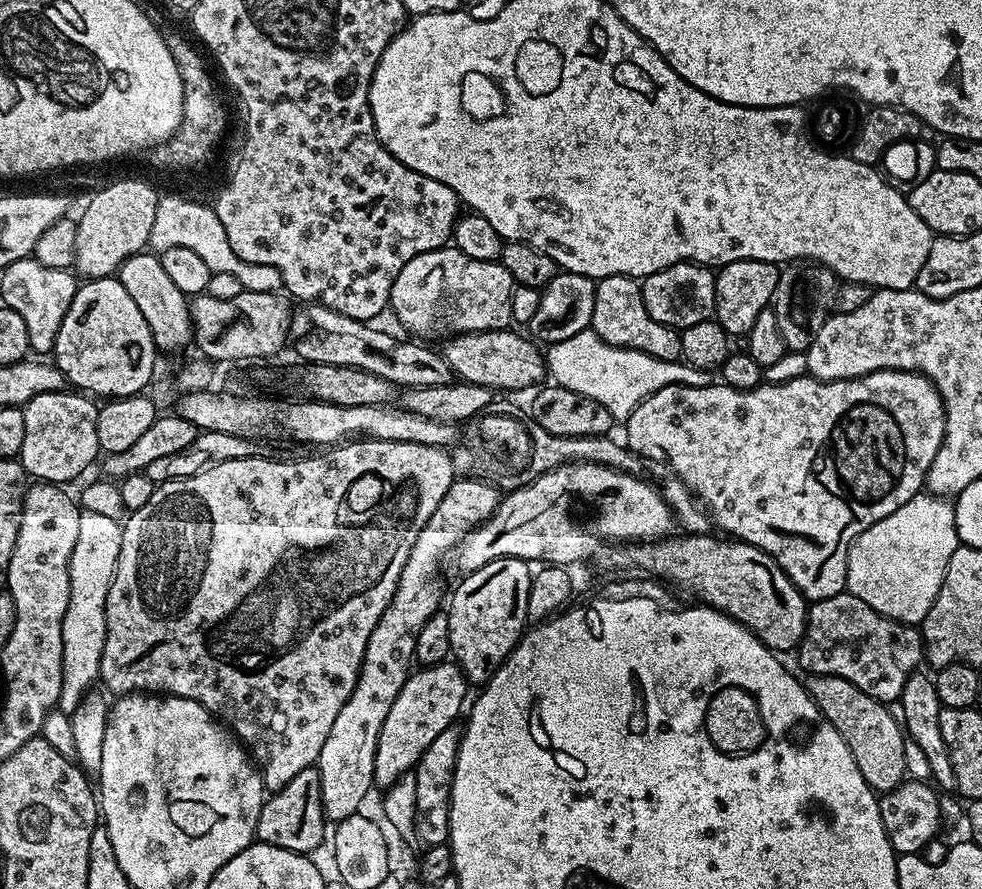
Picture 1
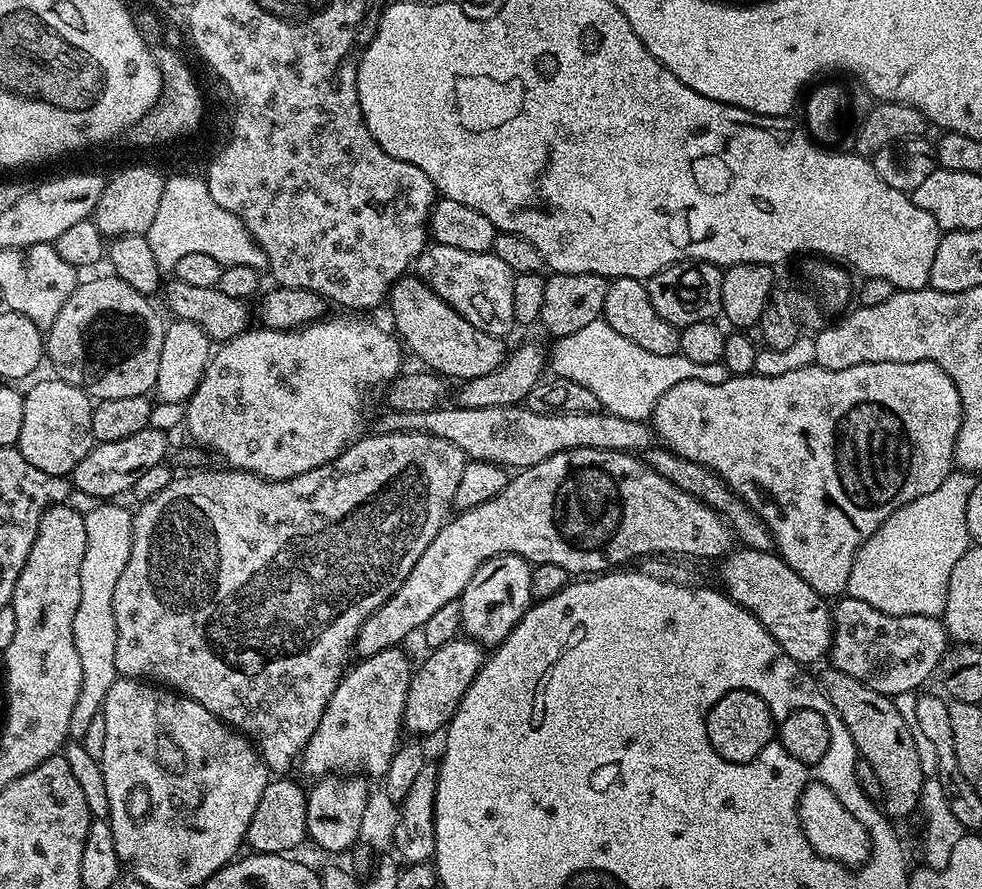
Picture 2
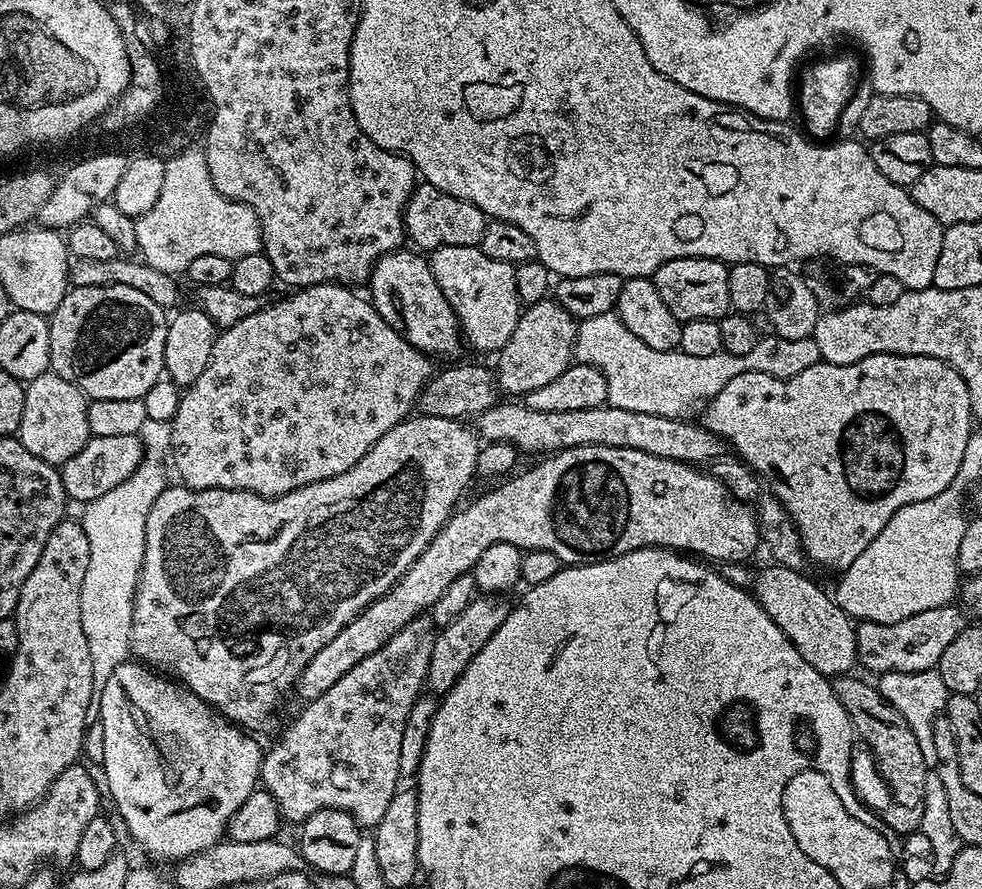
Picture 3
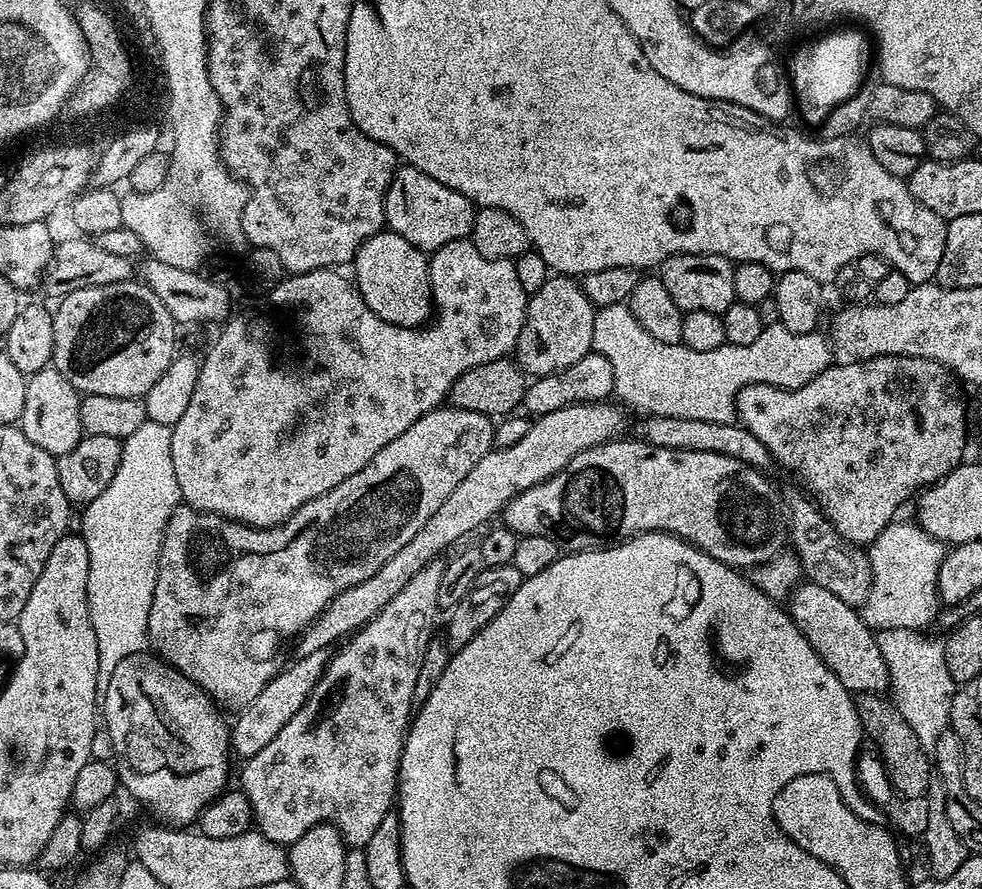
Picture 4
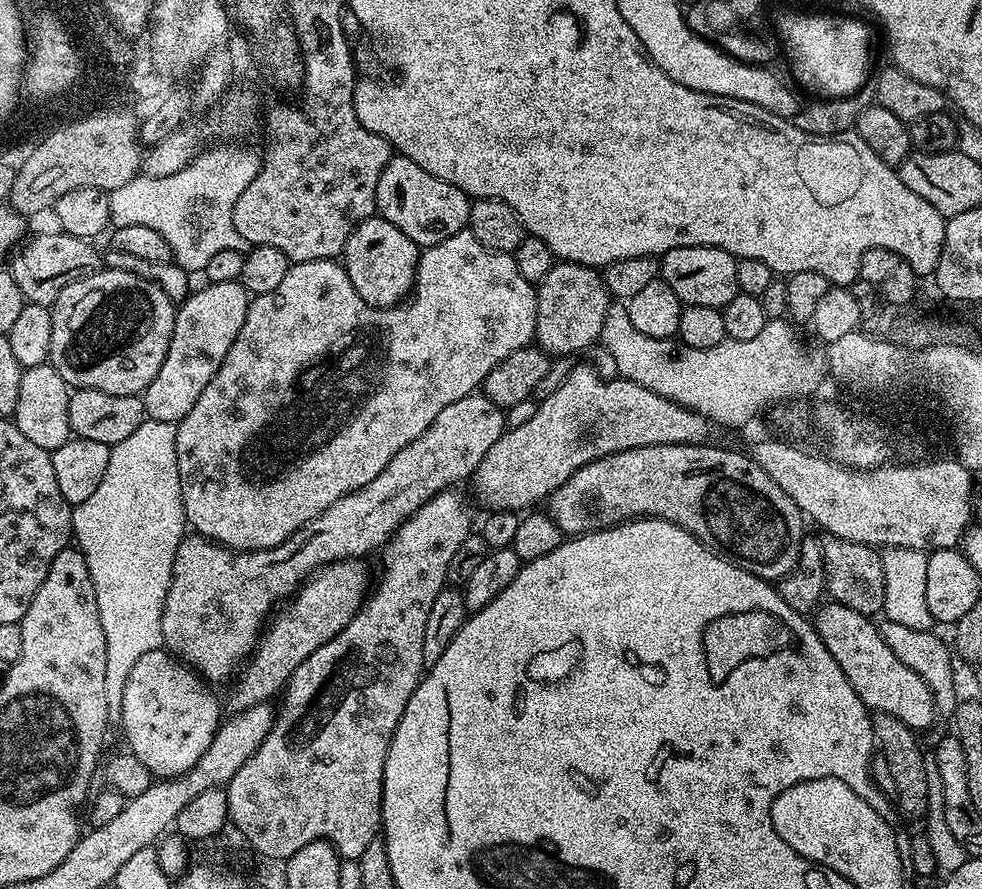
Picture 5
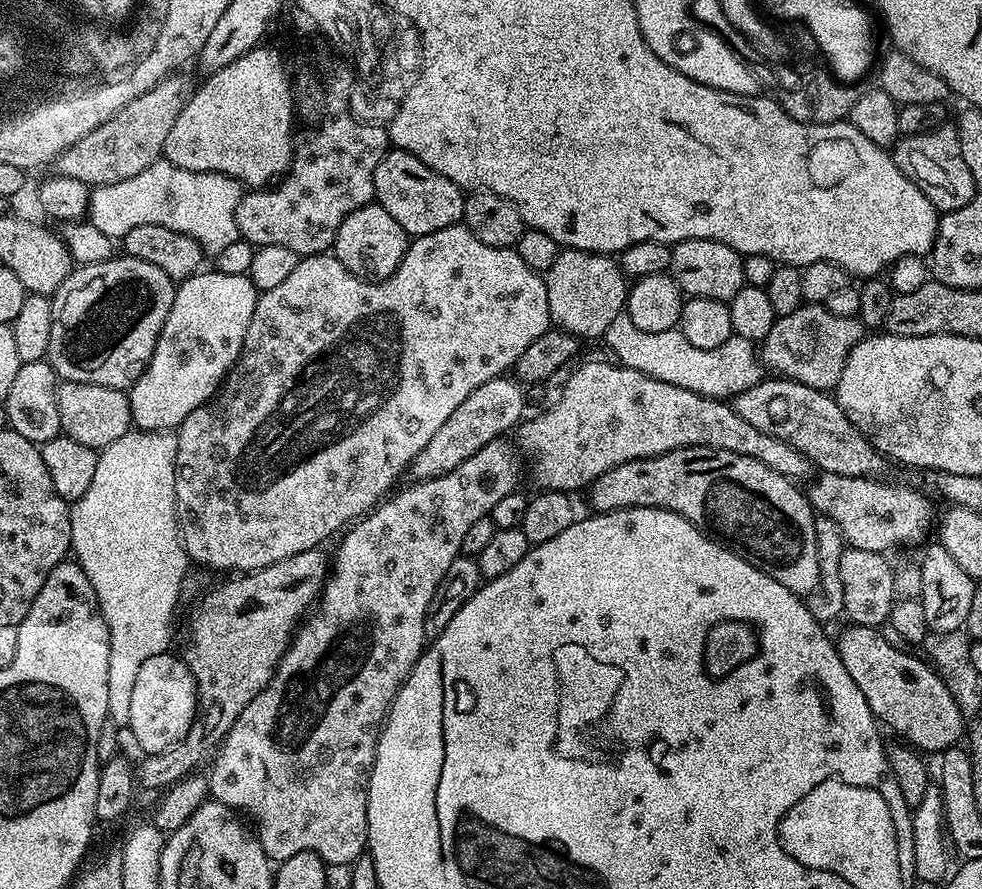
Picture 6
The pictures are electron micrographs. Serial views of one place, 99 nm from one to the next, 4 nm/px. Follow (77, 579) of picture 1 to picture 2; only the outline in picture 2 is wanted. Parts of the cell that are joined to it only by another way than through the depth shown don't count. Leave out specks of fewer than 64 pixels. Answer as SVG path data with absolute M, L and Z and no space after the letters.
M100 502L94 510L84 513L86 522L86 554L82 558L82 598L78 602L78 610L74 614L74 647L78 650L78 663L82 666L82 690L78 690L78 700L74 702L74 710L70 710L69 737L73 741L83 741L91 719L101 715L104 699L118 673L114 666L114 650L118 646L118 630L114 626L114 586L118 586L118 578L122 570L126 570L126 558L130 558L132 545L131 511L120 505L120 502Z

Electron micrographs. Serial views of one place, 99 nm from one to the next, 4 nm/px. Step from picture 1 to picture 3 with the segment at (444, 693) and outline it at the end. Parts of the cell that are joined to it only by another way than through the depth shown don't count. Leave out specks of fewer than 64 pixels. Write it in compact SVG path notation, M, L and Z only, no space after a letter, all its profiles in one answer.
M480 594L470 602L470 606L466 606L466 610L462 610L462 614L458 614L458 618L454 618L454 622L437 631L426 681L427 687L433 693L443 694L452 689L454 682L458 682L462 670L470 666L474 654L478 654L478 650L482 650L482 646L490 642L494 630L502 626L502 622L508 616L509 607L509 601L504 601L499 595Z

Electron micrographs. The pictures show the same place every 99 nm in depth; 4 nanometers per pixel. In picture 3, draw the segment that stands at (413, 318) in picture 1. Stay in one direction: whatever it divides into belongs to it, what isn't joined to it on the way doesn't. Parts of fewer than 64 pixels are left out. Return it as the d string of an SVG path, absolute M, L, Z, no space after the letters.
M442 246L431 253L430 263L435 281L438 282L442 294L450 302L454 314L461 317L461 331L465 341L468 340L480 352L499 353L506 342L510 342L510 334L514 334L514 326L518 326L518 318L522 305L518 298L518 290L514 290L514 267L506 262L498 262L494 258L486 258L486 254L477 246Z

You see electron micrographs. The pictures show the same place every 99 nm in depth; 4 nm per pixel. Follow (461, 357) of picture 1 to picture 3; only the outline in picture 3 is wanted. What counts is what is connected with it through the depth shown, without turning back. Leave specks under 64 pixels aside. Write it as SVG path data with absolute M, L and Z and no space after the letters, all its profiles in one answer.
M419 251L388 252L372 268L370 301L378 314L410 346L431 358L452 356L462 345L461 317L454 314L432 273L432 265Z

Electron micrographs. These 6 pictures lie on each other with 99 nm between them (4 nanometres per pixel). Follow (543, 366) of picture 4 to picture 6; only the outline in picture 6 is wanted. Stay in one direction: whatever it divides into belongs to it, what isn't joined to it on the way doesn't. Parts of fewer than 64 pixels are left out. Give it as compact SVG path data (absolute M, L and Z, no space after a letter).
M566 248L558 254L554 266L544 276L546 298L550 302L552 324L588 342L603 337L605 330L625 311L629 281L619 263L603 252L583 252Z

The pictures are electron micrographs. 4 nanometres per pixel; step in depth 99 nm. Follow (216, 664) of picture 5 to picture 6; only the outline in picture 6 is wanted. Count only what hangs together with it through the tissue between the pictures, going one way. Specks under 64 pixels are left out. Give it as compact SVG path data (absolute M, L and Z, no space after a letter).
M511 375L495 376L490 382L482 382L482 386L478 386L478 390L474 390L474 394L470 394L470 398L446 418L446 426L442 426L442 430L438 430L438 434L434 434L434 438L430 438L430 442L426 442L422 451L412 459L411 475L416 475L413 477L417 481L429 480L454 470L454 466L462 466L462 462L478 454L486 442L503 437L508 431L511 433L521 423L524 408L525 389Z

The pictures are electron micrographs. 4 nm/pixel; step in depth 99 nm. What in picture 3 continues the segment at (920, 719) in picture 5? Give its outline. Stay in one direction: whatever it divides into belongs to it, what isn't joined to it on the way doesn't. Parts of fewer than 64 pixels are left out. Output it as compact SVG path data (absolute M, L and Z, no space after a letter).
M773 563L772 568L757 571L754 576L754 595L757 602L774 618L774 626L794 642L798 654L814 666L823 676L847 676L857 667L856 624L851 616L838 607L804 572L795 572L783 564Z

